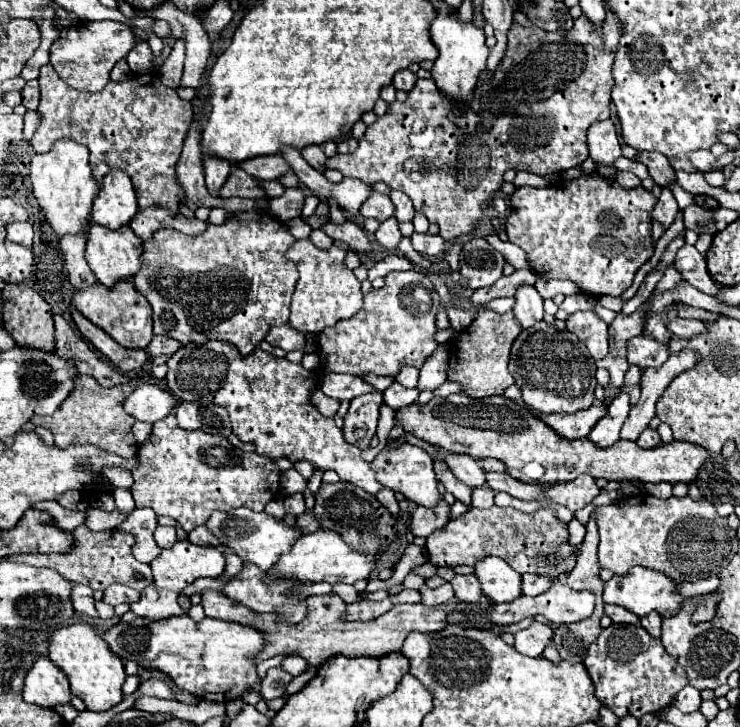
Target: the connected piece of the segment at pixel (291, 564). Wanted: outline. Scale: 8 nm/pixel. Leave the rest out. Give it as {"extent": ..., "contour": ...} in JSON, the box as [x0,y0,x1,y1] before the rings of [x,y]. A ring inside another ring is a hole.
{"extent":[270,530,374,584],"contour":[[[316,530],[312,534],[302,536],[290,548],[290,552],[282,554],[282,558],[270,568],[270,572],[276,574],[276,576],[282,576],[286,580],[296,578],[302,584],[306,584],[306,582],[318,582],[318,580],[342,580],[344,584],[354,584],[356,580],[370,578],[372,566],[374,566],[372,560],[368,560],[360,552],[350,550],[348,544],[342,542],[342,538],[336,532]]]}

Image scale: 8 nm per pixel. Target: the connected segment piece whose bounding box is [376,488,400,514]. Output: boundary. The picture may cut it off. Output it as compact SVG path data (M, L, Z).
M382 488L380 492L378 492L378 502L382 504L382 506L386 506L388 508L388 512L390 514L398 514L398 510L400 510L400 506L398 506L398 500L394 498L394 492L392 490L386 490L386 488Z

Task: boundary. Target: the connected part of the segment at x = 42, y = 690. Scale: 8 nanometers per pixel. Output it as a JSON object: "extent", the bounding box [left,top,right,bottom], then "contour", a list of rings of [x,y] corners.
{"extent":[22,654,70,708],"contour":[[[36,654],[34,666],[28,670],[24,680],[22,696],[30,704],[54,708],[56,704],[70,702],[70,684],[66,674],[50,662],[48,654]]]}

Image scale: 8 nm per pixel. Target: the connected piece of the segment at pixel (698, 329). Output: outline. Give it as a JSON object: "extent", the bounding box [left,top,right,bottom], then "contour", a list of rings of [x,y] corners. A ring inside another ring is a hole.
{"extent":[668,318,708,338],"contour":[[[674,318],[668,322],[668,330],[676,334],[678,338],[694,338],[700,336],[708,330],[708,324],[702,320],[684,320],[684,318]]]}

